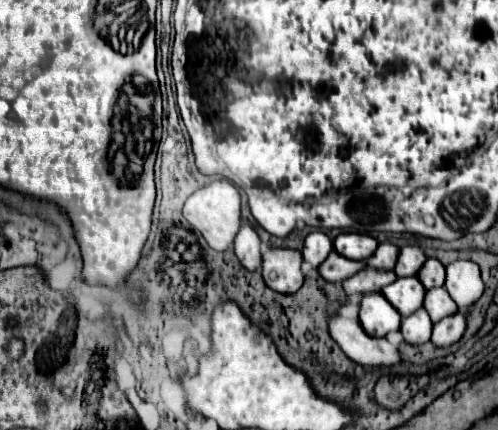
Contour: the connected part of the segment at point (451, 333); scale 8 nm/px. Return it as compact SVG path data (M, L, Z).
M460 311L454 313L454 317L444 317L442 321L434 323L432 343L438 347L448 347L462 337L464 329L466 329L466 319Z

